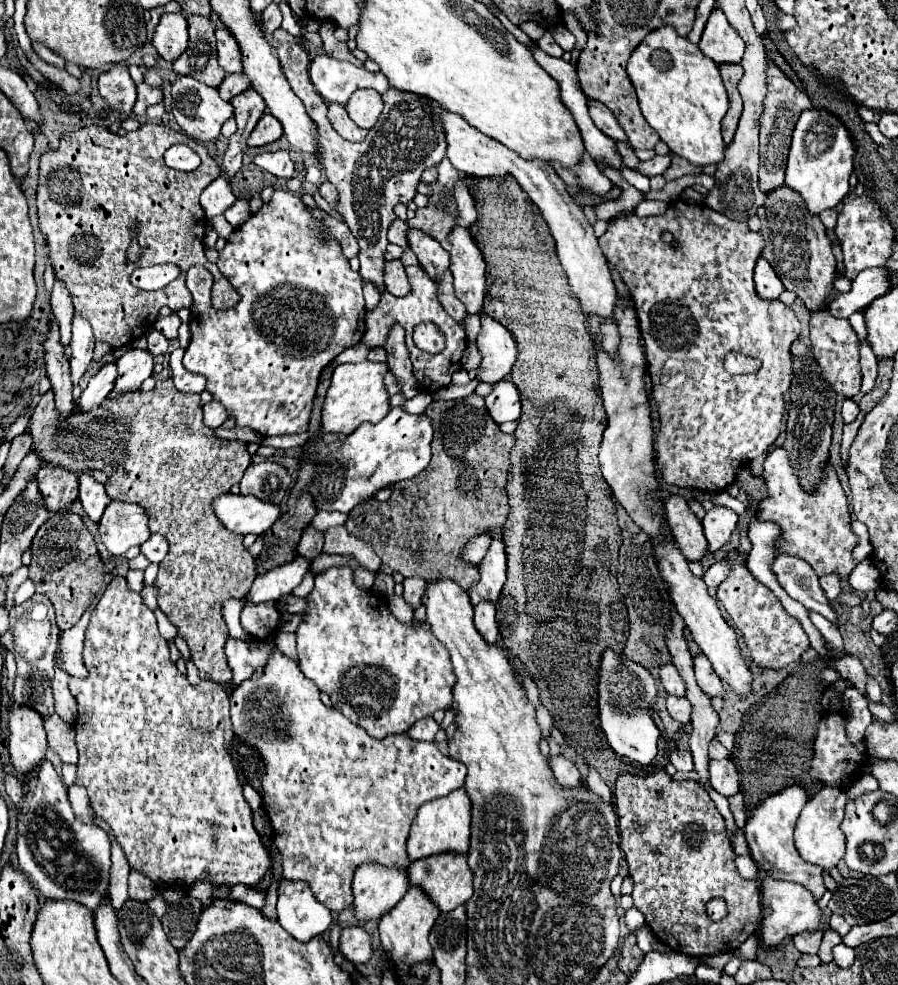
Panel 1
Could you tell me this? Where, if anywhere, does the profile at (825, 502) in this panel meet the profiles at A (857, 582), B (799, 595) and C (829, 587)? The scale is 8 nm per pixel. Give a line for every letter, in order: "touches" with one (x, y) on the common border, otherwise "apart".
A: touches (852, 569)
B: touches (802, 560)
C: touches (833, 575)

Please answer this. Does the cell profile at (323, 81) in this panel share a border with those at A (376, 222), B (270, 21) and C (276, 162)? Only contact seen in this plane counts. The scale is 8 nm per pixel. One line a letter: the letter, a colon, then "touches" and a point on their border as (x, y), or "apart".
A: touches (312, 83)
B: apart
C: apart

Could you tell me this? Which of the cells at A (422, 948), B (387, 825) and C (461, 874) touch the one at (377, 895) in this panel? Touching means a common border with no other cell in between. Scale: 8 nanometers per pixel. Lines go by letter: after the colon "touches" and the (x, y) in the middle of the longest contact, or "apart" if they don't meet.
A: touches (395, 904)
B: touches (370, 863)
C: touches (407, 878)

